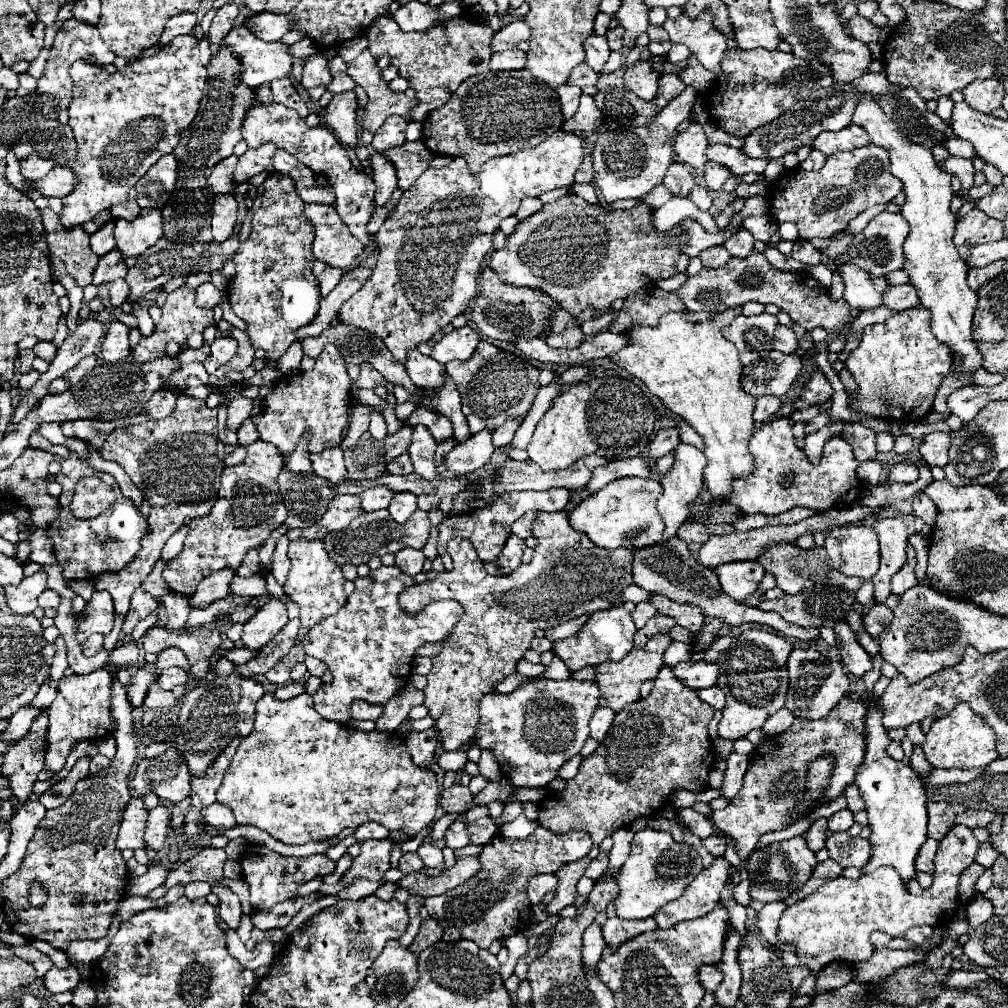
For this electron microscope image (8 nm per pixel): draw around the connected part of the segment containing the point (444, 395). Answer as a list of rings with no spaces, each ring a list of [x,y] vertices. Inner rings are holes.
[[[446,376],[444,390],[440,390],[440,394],[436,394],[436,390],[428,390],[428,394],[432,394],[432,406],[438,408],[438,414],[448,416],[450,422],[454,424],[456,440],[464,442],[466,438],[470,438],[472,432],[470,432],[470,428],[466,424],[466,416],[460,410],[460,394],[458,394],[454,382]]]

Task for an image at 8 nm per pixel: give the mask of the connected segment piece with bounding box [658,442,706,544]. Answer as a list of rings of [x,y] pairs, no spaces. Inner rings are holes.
[[[680,442],[678,448],[674,450],[674,454],[676,454],[676,462],[674,462],[672,470],[664,476],[664,484],[662,484],[664,494],[658,500],[658,510],[660,510],[660,514],[662,514],[664,522],[666,522],[664,538],[660,540],[660,544],[664,544],[670,538],[674,538],[676,532],[678,532],[678,528],[688,520],[688,516],[690,516],[690,504],[696,500],[696,496],[698,496],[698,492],[702,488],[702,470],[706,466],[704,454],[696,446],[686,444],[686,442]]]

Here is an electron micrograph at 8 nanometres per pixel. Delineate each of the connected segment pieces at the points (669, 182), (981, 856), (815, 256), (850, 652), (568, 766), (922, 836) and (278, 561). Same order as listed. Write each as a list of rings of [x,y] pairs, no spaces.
[[[674,162],[668,168],[668,174],[664,178],[664,186],[674,194],[674,196],[682,196],[686,198],[690,194],[690,190],[694,188],[694,178],[690,174],[690,168],[684,166],[682,162]]]
[[[986,842],[986,844],[980,844],[980,846],[978,846],[976,862],[978,862],[980,866],[984,866],[984,868],[990,868],[998,856],[1000,856],[1000,854]]]
[[[796,240],[794,242],[794,250],[792,250],[792,258],[802,262],[802,264],[818,264],[822,262],[822,254],[818,248],[814,248],[810,242],[806,240]]]
[[[844,620],[836,622],[834,632],[836,632],[836,638],[838,638],[838,648],[840,648],[842,660],[848,666],[848,670],[854,676],[864,676],[864,672],[872,670],[872,660],[870,660],[868,652],[856,642],[854,632],[850,630],[850,626]]]
[[[576,754],[574,758],[570,758],[570,760],[560,768],[558,778],[562,778],[562,780],[570,780],[570,778],[574,778],[574,776],[576,776],[576,772],[578,772],[580,762],[582,762],[582,756],[580,756],[580,754]]]
[[[872,704],[866,716],[866,758],[856,772],[856,786],[860,788],[860,794],[864,798],[868,826],[872,830],[868,838],[872,842],[872,856],[862,868],[862,874],[868,874],[880,866],[892,866],[906,884],[916,878],[914,860],[920,846],[926,842],[926,792],[922,780],[910,768],[910,764],[896,762],[888,756],[888,744],[890,738],[886,728],[882,726],[882,708],[878,704]]]
[[[282,536],[276,544],[276,550],[274,550],[274,556],[272,556],[272,566],[270,566],[270,572],[272,576],[278,580],[278,584],[284,584],[286,582],[286,576],[288,576],[288,570],[290,570],[290,560],[286,556],[288,552],[288,536]]]

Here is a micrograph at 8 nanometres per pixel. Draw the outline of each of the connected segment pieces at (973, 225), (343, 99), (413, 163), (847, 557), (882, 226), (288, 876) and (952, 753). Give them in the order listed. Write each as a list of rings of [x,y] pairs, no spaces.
[[[976,208],[958,220],[954,244],[960,252],[960,256],[968,258],[968,252],[972,246],[996,242],[1000,238],[1004,238],[1004,224],[1000,220],[986,216],[982,210]]]
[[[354,92],[336,94],[326,106],[322,120],[328,128],[332,128],[334,136],[342,146],[356,148],[358,146],[358,124],[356,124],[356,106],[358,98]]]
[[[422,140],[388,148],[384,154],[394,162],[398,172],[398,184],[404,190],[408,190],[414,184],[414,180],[430,166],[430,160],[434,158],[432,150],[428,150],[428,146],[424,146]]]
[[[840,526],[826,534],[824,548],[836,570],[870,580],[880,562],[878,538],[870,526]]]
[[[882,212],[860,234],[854,236],[854,240],[848,248],[848,254],[844,258],[874,276],[886,276],[888,272],[900,270],[904,266],[902,244],[904,244],[906,236],[908,236],[908,222],[902,218],[902,214]]]
[[[256,850],[256,852],[246,852],[238,862],[242,868],[242,878],[250,890],[250,904],[256,910],[272,908],[278,902],[290,900],[298,890],[298,886],[306,884],[312,878],[328,876],[336,870],[336,862],[324,854],[306,856],[306,858],[294,858],[294,856],[288,858],[288,856],[280,856],[274,850]]]
[[[958,704],[948,716],[938,718],[928,730],[922,748],[926,760],[934,768],[960,768],[960,770],[976,766],[984,768],[998,758],[994,730],[984,722],[984,718],[974,714],[968,704]]]

